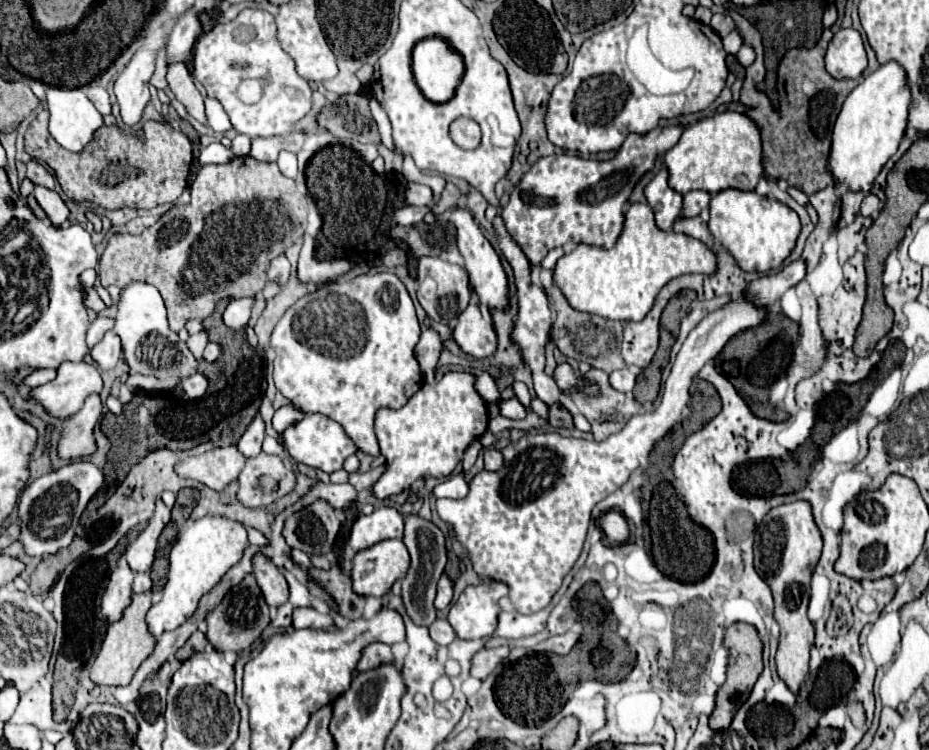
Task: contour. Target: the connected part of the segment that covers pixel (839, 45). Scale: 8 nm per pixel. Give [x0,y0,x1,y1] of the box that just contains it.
[825,29,867,79]

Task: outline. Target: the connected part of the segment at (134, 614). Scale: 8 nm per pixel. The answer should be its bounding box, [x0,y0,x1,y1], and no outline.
[91,593,157,685]

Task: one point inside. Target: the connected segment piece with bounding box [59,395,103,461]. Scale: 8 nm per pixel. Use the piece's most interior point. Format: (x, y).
(77, 440)

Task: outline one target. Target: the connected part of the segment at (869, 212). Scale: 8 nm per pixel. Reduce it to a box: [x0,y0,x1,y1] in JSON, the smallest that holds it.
[860,193,883,217]

